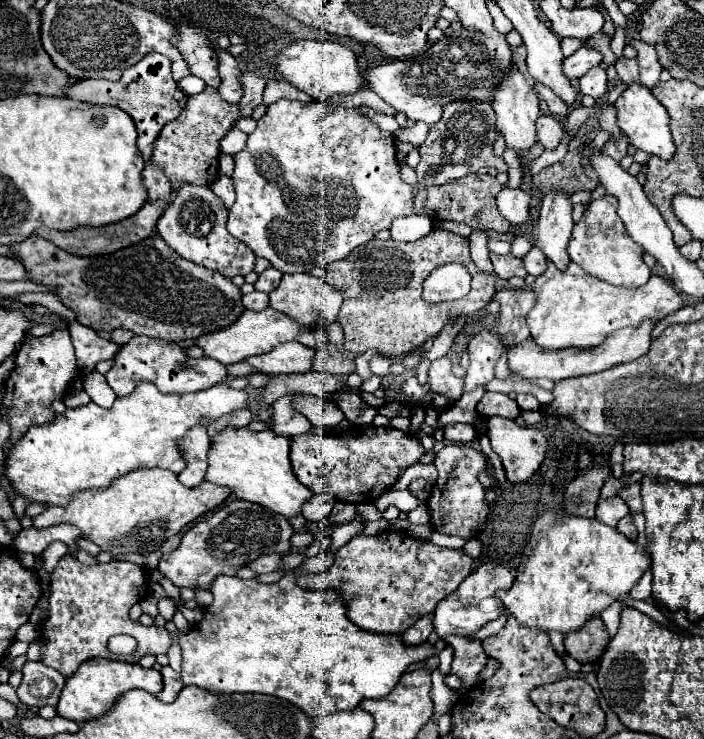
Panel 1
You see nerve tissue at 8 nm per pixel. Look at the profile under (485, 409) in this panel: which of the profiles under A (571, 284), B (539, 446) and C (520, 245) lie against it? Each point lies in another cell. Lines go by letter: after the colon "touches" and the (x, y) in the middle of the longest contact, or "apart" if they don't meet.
A: apart
B: touches (501, 416)
C: apart

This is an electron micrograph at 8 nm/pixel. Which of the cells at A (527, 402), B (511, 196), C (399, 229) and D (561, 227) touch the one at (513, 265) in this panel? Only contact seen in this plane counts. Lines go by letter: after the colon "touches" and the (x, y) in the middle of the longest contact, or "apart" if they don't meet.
A: apart
B: apart
C: apart
D: apart

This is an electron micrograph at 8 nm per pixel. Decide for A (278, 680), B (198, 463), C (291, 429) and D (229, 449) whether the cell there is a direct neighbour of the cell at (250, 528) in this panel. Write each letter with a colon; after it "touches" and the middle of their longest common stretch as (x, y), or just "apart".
A: touches (224, 574)
B: apart
C: apart
D: touches (264, 507)

